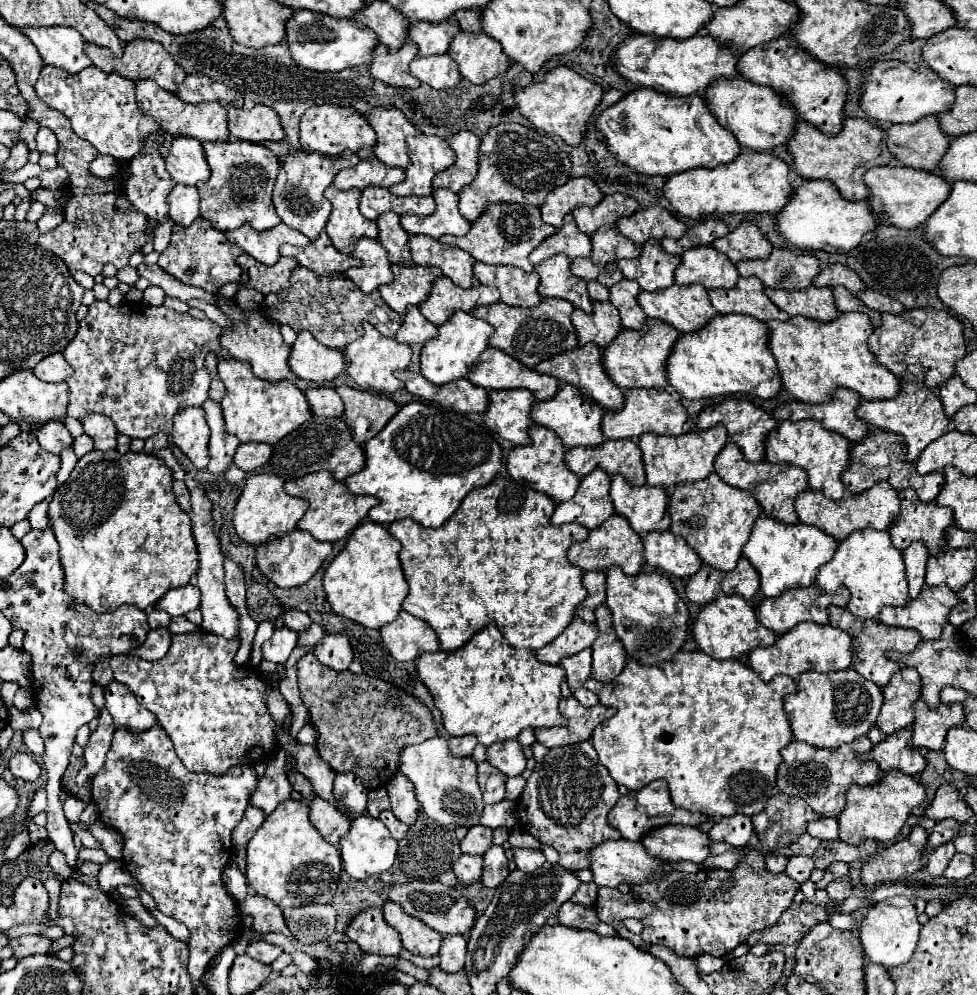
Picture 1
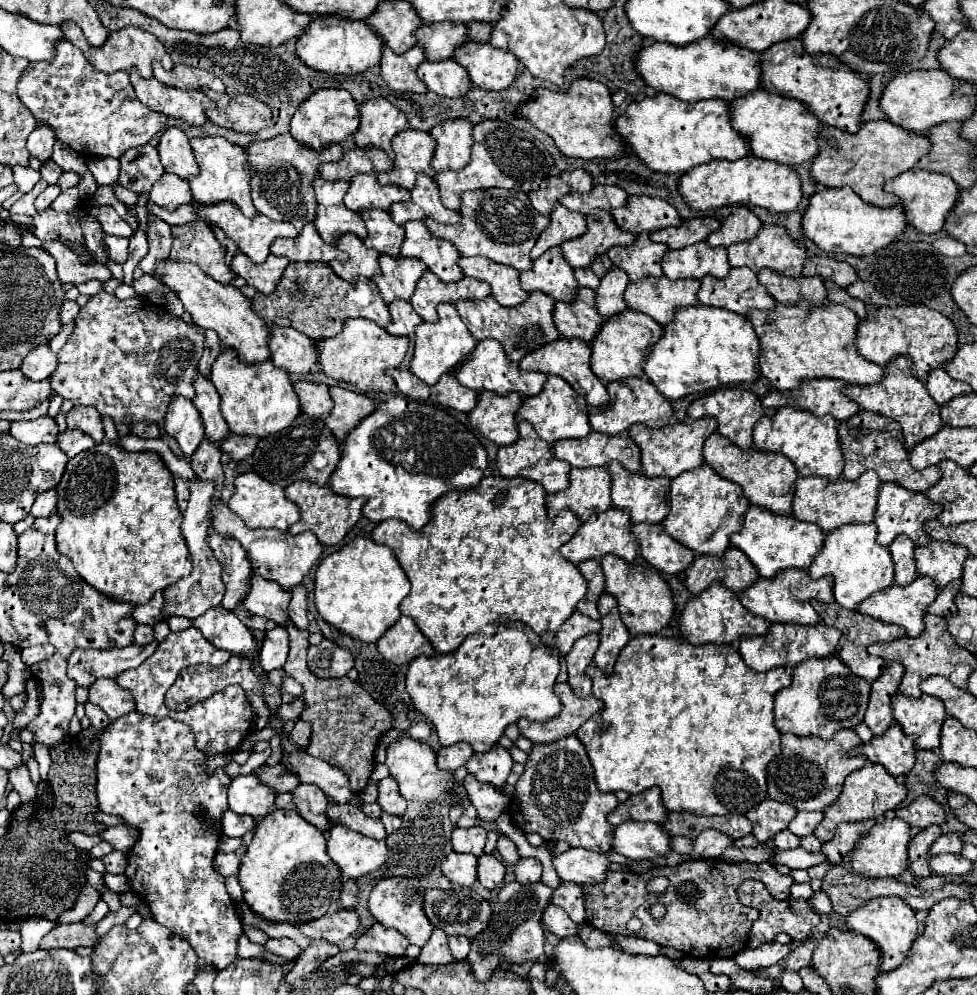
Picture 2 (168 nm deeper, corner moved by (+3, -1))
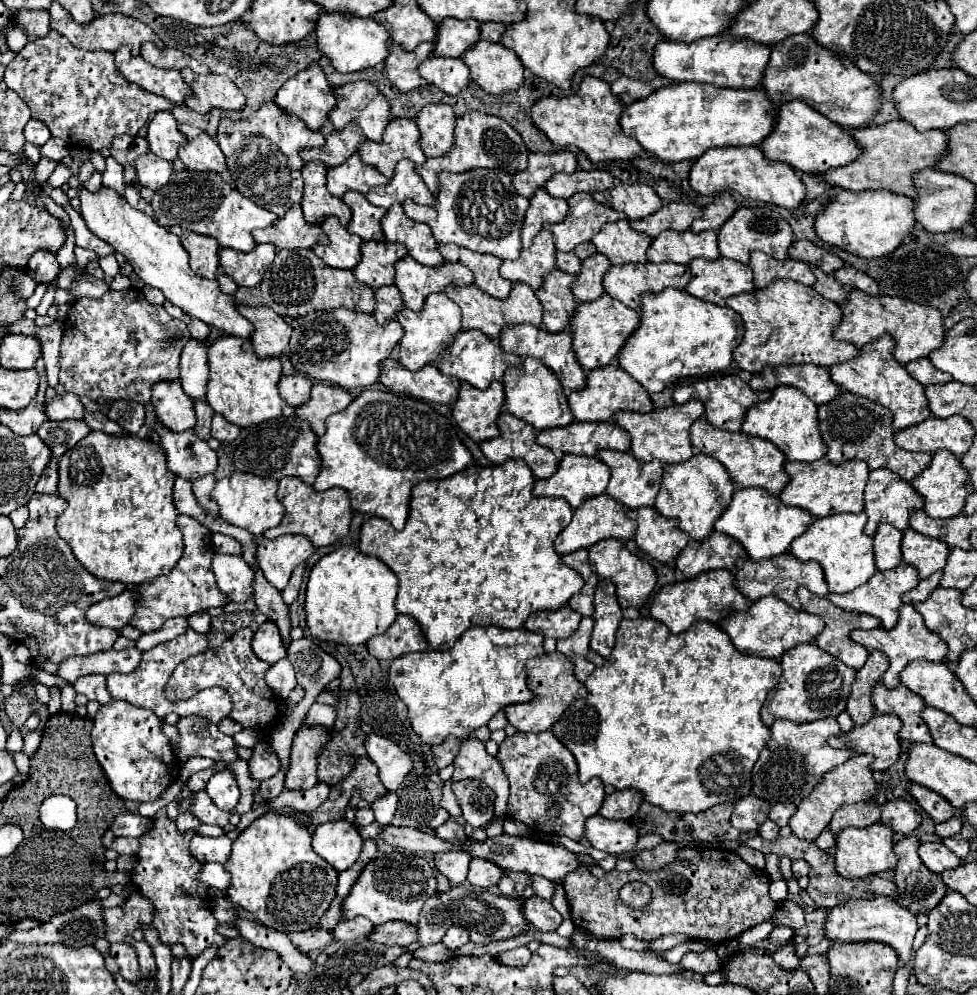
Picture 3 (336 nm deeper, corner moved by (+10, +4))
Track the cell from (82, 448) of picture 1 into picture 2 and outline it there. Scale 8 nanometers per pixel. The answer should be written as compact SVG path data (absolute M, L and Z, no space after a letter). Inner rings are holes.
M65 430L63 434L57 436L57 446L61 450L65 450L65 454L69 458L73 458L73 456L77 456L83 450L93 448L95 442L93 442L93 438L89 434L81 432L81 430Z

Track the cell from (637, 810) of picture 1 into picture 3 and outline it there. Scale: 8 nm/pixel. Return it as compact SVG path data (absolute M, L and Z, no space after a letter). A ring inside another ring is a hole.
M632 789L614 791L612 795L604 797L604 803L600 807L600 815L606 819L626 821L638 811L640 803L642 803L642 795L638 795L638 791L632 791Z

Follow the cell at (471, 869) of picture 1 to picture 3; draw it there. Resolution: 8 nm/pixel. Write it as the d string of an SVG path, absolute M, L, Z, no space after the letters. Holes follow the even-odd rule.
M446 851L446 853L434 855L434 863L436 863L438 871L444 877L448 877L448 881L452 885L462 885L466 881L470 859L472 857L464 851Z

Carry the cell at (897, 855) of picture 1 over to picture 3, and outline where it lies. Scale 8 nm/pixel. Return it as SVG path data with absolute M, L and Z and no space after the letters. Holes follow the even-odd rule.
M874 823L866 829L844 829L836 839L836 855L834 865L838 869L838 875L854 879L854 877L866 877L874 875L886 869L894 869L898 863L898 857L892 849L892 829L880 823Z

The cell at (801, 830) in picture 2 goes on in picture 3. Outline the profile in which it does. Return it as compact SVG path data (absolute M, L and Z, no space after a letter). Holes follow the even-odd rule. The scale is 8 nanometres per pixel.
M774 803L770 807L770 813L768 813L768 819L772 819L778 827L786 827L790 817L794 815L796 811L796 805L794 803Z

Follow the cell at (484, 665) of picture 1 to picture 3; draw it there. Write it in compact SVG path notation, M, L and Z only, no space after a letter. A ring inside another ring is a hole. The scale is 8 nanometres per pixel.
M470 627L450 651L430 649L390 661L388 679L406 703L412 729L424 743L438 745L448 735L462 741L506 705L526 703L534 697L526 685L526 661L546 653L542 643L542 635L526 629Z

